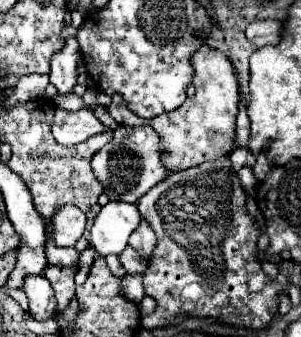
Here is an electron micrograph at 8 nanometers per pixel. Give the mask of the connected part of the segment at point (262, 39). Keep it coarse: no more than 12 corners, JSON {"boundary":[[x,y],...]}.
{"boundary":[[280,20],[252,22],[246,36],[258,48],[278,44]]}

